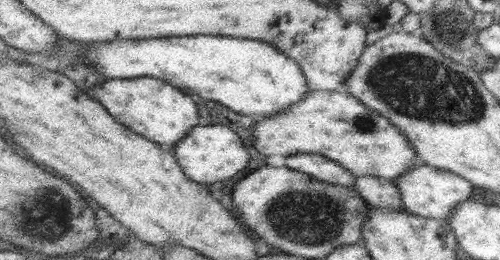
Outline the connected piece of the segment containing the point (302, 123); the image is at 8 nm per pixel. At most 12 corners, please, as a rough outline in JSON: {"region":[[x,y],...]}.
{"region":[[345,91],[256,119],[265,156],[313,152],[396,182],[414,144]]}

